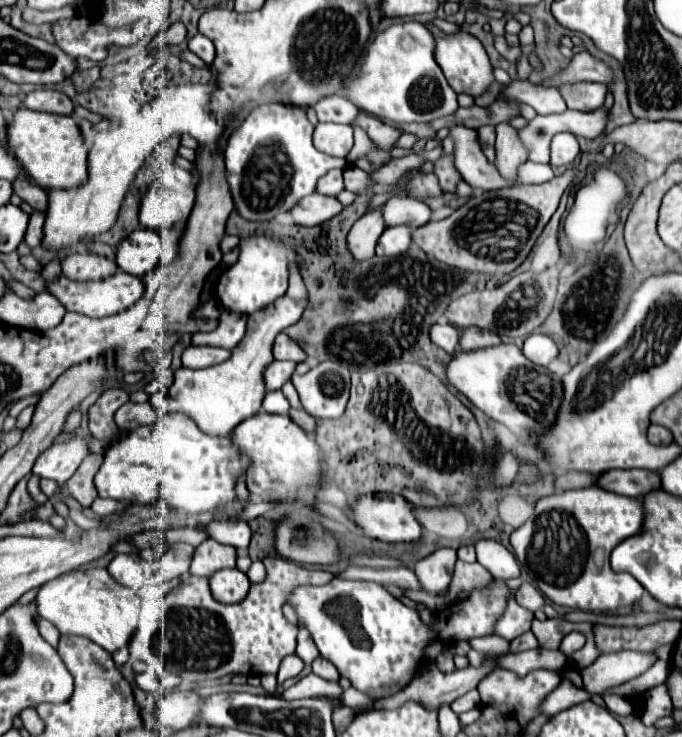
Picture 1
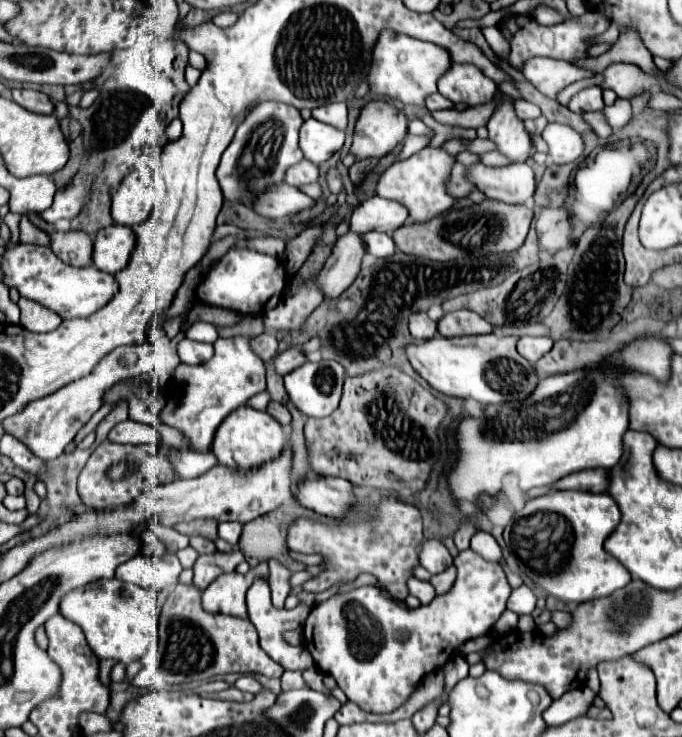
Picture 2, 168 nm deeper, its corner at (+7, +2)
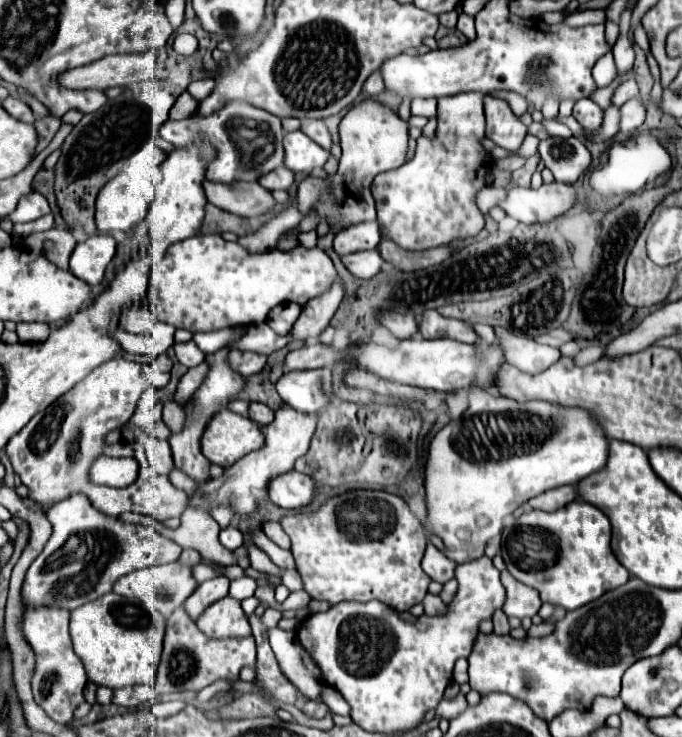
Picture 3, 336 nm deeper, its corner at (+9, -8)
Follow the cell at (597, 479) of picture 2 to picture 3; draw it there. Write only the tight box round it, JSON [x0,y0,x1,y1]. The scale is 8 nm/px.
[528,485,578,511]

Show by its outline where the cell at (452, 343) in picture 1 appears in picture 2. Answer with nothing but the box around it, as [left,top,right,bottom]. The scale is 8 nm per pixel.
[410,313,436,341]

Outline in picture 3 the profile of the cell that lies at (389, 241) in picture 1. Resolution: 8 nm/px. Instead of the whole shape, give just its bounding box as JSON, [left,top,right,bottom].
[342,249,384,279]

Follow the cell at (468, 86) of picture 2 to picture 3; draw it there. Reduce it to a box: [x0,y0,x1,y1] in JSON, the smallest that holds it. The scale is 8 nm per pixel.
[372,93,486,251]

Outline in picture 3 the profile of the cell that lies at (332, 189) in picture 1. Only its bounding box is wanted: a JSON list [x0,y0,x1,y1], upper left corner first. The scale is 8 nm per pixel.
[258,167,296,191]

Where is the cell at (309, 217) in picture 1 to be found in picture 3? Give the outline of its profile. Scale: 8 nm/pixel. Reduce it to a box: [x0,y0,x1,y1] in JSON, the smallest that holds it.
[204,183,276,217]

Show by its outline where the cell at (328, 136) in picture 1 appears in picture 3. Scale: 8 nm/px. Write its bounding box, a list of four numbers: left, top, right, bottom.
[284,131,330,173]

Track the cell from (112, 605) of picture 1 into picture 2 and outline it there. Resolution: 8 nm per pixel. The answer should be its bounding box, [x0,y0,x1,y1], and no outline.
[60,579,160,665]

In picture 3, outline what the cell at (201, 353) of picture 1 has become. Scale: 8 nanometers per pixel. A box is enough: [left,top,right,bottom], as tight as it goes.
[174,341,204,367]

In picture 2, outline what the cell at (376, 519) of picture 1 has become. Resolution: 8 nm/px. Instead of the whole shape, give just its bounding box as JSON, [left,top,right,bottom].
[294,477,354,517]

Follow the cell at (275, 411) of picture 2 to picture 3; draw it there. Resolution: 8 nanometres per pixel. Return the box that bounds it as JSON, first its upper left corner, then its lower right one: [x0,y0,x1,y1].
[248,403,274,427]

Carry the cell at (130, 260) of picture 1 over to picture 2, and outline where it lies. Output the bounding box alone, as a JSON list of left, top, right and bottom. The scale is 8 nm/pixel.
[92,225,136,273]

